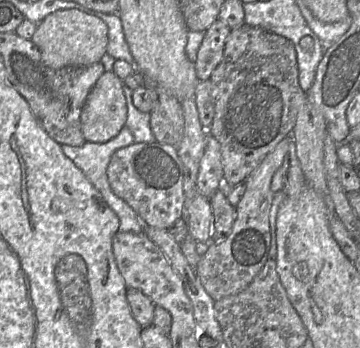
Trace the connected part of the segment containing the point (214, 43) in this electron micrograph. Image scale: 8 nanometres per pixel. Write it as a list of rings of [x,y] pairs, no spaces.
[[[216,20],[206,31],[194,62],[199,81],[205,81],[221,62],[226,39],[231,28],[220,20]]]

